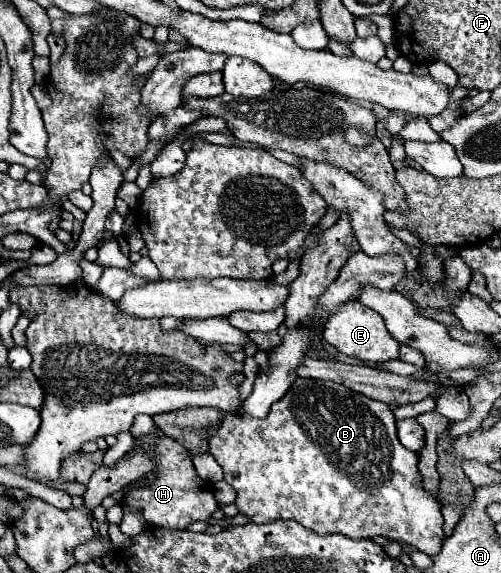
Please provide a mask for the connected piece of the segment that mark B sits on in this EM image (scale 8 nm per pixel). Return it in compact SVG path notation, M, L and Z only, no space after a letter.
M299 378L289 390L287 394L275 402L269 410L269 414L261 420L251 418L247 414L225 414L221 428L217 430L215 436L211 436L209 440L209 454L217 460L217 464L223 468L225 472L225 482L229 482L235 492L235 506L239 510L239 514L251 518L251 522L255 524L267 524L271 520L283 518L283 520L295 520L299 524L303 524L309 530L315 530L319 534L345 534L349 538L361 540L361 538L375 538L375 536L385 536L389 540L401 540L405 544L411 544L413 548L425 552L427 556L435 556L441 552L441 544L445 540L445 532L443 532L443 514L441 514L441 504L427 492L421 488L421 474L419 474L419 456L407 448L403 448L403 444L397 438L397 428L395 428L395 416L389 404L379 402L379 400L371 400L359 392L349 390L343 384L337 382L325 382L325 380L307 380L307 378Z

